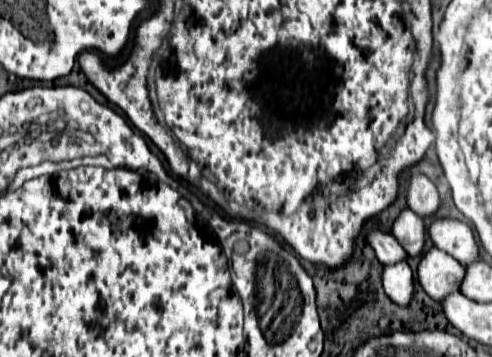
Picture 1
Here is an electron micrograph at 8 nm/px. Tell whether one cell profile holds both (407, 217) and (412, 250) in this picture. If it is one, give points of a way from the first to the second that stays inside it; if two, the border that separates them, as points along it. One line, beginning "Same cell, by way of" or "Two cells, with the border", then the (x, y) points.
Same cell, by way of (411, 234)

